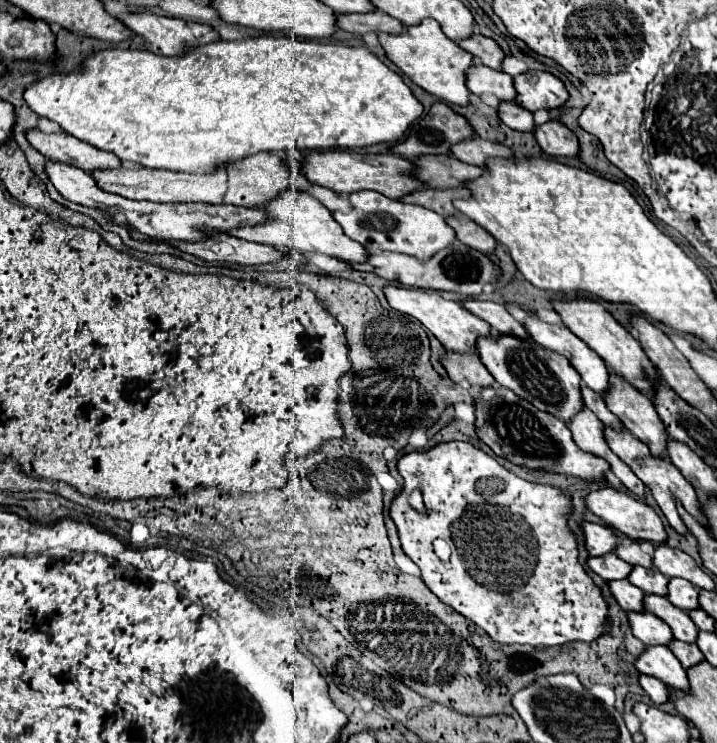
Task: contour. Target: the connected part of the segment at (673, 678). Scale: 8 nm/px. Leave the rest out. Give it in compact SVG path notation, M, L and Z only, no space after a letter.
M660 645L648 647L648 651L636 659L636 667L640 673L656 677L668 687L688 693L686 671L682 669L682 665L668 647L660 647Z

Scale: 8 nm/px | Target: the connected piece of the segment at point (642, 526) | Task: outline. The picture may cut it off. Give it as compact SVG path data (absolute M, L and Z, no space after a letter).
M600 489L600 491L594 491L586 497L586 503L588 503L588 511L592 511L594 515L598 515L606 525L614 527L616 531L632 537L632 539L638 539L638 541L652 541L652 543L666 543L668 535L666 535L666 529L662 525L662 519L656 515L656 511L652 507L648 507L644 501L640 499L634 499L632 495L626 495L626 493L620 493L616 489Z

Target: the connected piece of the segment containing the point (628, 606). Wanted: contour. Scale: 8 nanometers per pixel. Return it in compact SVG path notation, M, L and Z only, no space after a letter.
M628 579L624 581L610 581L610 591L612 595L616 597L616 601L622 605L624 611L638 611L638 613L644 613L644 591L640 591L638 587L634 587Z

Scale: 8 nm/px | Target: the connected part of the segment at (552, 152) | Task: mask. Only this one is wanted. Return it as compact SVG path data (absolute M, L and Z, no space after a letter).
M546 121L534 129L534 137L542 151L550 157L576 157L578 139L576 135L562 125L560 121Z

